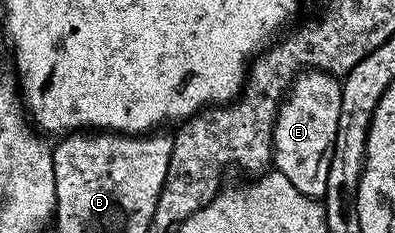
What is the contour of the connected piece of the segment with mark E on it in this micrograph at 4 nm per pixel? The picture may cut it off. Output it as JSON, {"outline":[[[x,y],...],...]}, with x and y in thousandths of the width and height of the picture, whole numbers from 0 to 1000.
{"outline":[[[792,296],[767,300],[706,438],[704,494],[694,506],[691,712],[709,742],[719,742],[719,760],[729,760],[729,777],[739,777],[739,794],[749,794],[749,811],[759,811],[759,828],[803,858],[815,850],[820,794],[830,794],[830,708],[841,708],[851,532],[861,519],[863,395],[863,352],[848,326]]]}

